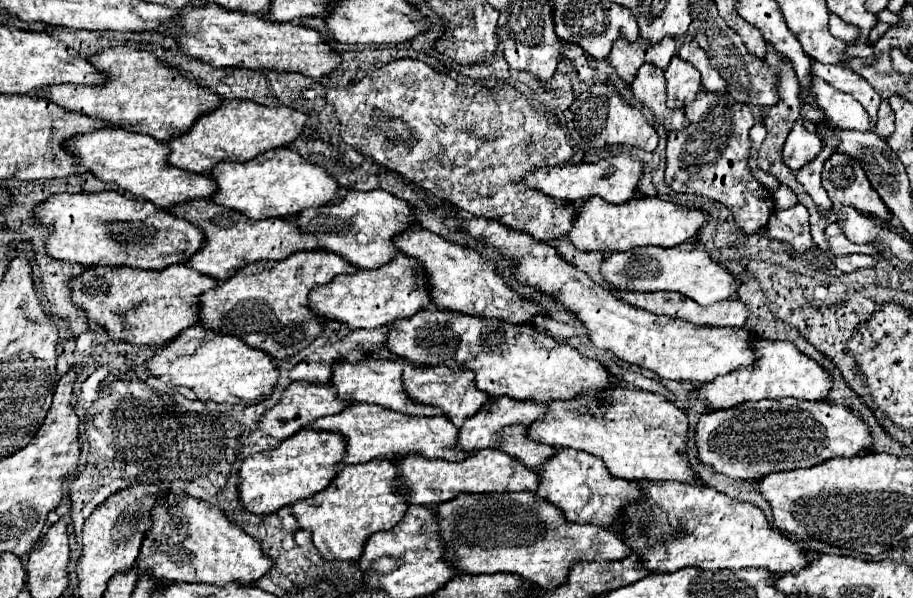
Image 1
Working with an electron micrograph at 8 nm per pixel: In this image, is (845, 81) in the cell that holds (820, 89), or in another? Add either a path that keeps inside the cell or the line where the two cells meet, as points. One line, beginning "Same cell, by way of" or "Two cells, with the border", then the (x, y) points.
Two cells, with the border (814, 77), (825, 80), (835, 90), (840, 90), (854, 96), (867, 111), (873, 128)

